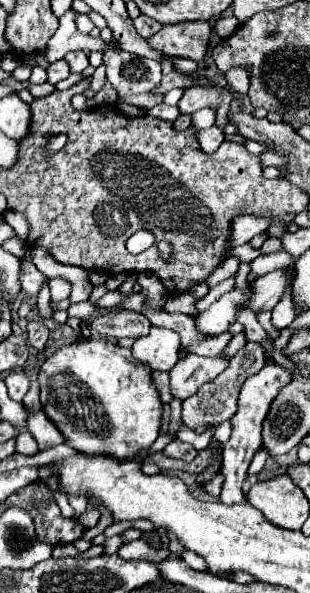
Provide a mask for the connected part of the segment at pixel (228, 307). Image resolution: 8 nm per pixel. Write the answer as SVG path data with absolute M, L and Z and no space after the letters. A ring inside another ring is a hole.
M250 284L250 292L244 294L240 290L230 290L228 294L224 294L218 302L214 302L206 312L202 312L196 320L198 330L202 334L220 334L226 332L228 326L236 320L236 310L240 306L248 304L248 298L252 294L252 284Z

